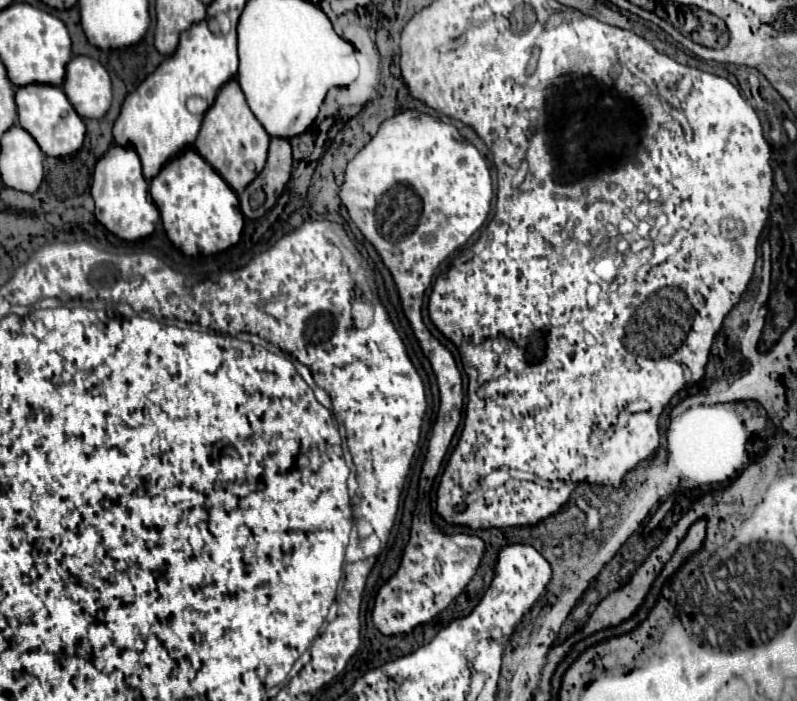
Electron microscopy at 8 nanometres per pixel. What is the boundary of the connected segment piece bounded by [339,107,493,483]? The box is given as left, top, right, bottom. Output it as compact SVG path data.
M403 107L393 117L383 121L377 135L349 161L339 197L341 197L343 205L347 207L355 225L373 243L373 247L381 255L383 263L393 273L393 279L395 279L395 285L399 289L399 297L403 303L403 311L411 323L415 337L421 343L423 353L431 361L433 371L437 375L437 383L439 383L439 391L441 391L441 405L439 405L437 421L433 425L433 435L429 439L429 449L427 449L423 471L421 471L421 483L433 483L435 475L439 473L441 461L449 449L451 437L461 421L463 385L461 385L461 373L457 369L457 363L455 363L451 351L445 345L441 345L425 327L423 317L421 317L421 307L423 307L425 291L431 285L433 273L439 267L439 263L443 259L447 259L463 243L467 243L469 237L477 229L481 229L485 225L485 221L489 219L491 199L493 199L491 175L489 175L483 155L453 125L439 121L433 115L421 113L419 109Z

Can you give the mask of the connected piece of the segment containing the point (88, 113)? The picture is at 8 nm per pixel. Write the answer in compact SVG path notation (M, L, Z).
M75 55L73 61L69 61L69 69L65 69L65 85L61 85L61 89L69 97L73 109L87 119L101 119L111 105L111 79L107 69L97 59L85 55Z

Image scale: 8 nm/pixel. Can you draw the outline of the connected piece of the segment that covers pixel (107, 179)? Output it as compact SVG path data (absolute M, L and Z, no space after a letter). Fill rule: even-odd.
M111 145L109 151L95 163L91 197L95 201L95 217L113 235L125 241L137 241L155 231L159 209L149 197L149 183L141 173L141 161L131 145Z

